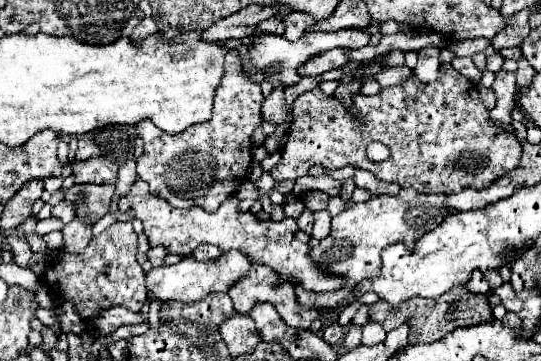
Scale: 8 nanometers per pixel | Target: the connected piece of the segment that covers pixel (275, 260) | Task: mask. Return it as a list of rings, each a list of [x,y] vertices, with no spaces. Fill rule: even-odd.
[[[137,179],[131,187],[131,191],[119,199],[119,211],[127,213],[131,219],[141,219],[145,227],[145,235],[149,239],[151,247],[163,245],[169,249],[169,253],[181,253],[191,255],[201,243],[211,243],[219,247],[221,251],[237,249],[253,259],[253,263],[265,263],[273,267],[281,281],[301,283],[307,291],[335,291],[343,287],[343,279],[329,275],[327,271],[319,269],[309,259],[309,235],[303,231],[293,233],[293,227],[297,225],[297,219],[287,217],[281,223],[275,221],[257,221],[253,213],[243,213],[237,207],[239,199],[233,195],[229,197],[215,213],[207,213],[201,207],[191,209],[177,209],[169,205],[165,199],[159,199],[149,193],[149,187],[145,181]]]

